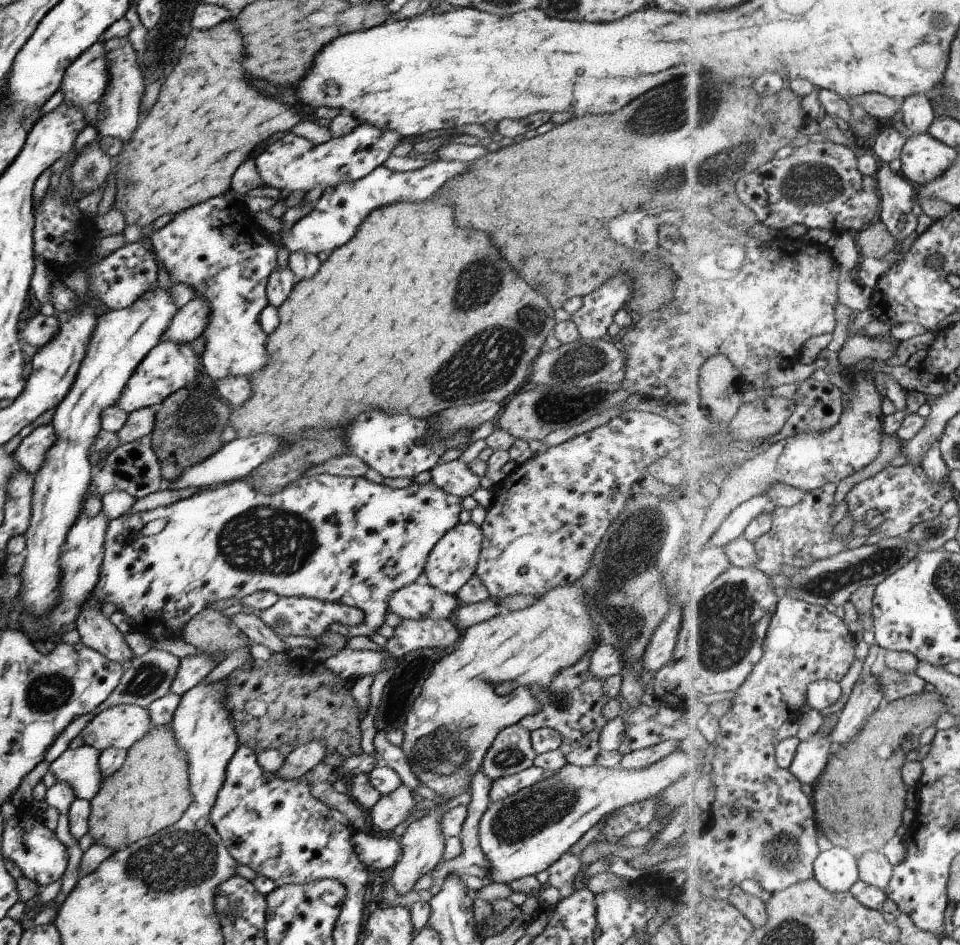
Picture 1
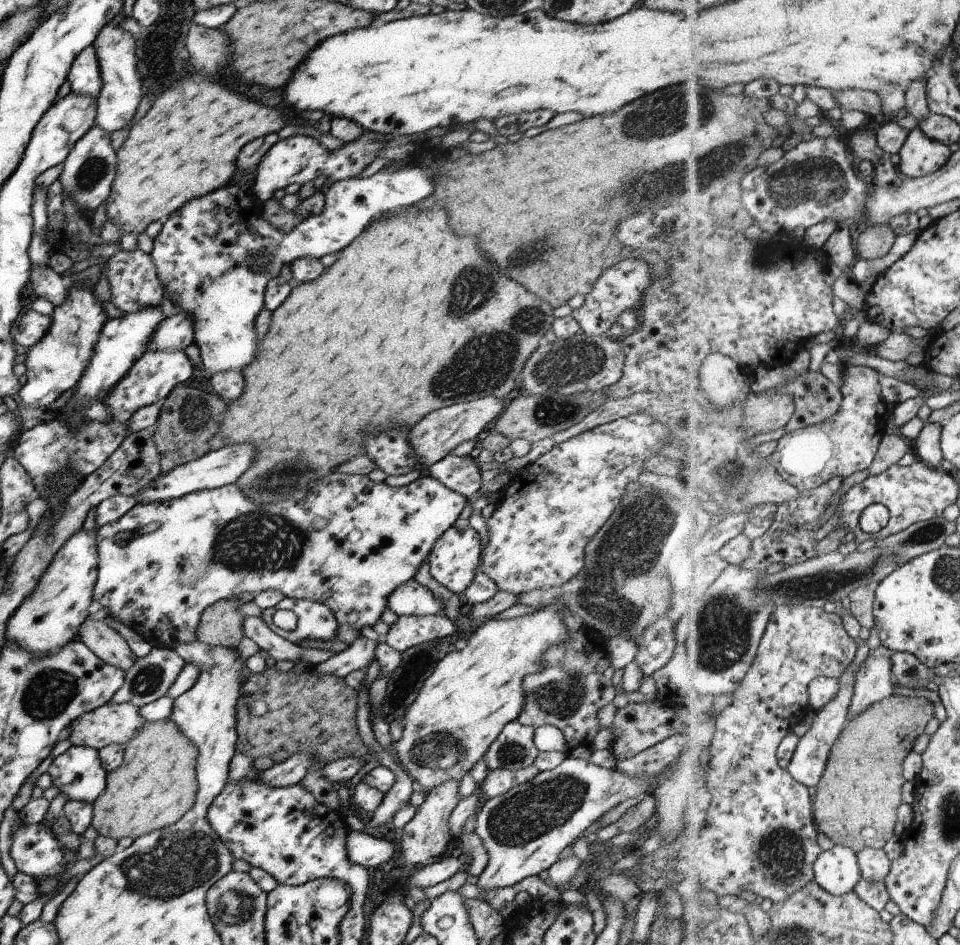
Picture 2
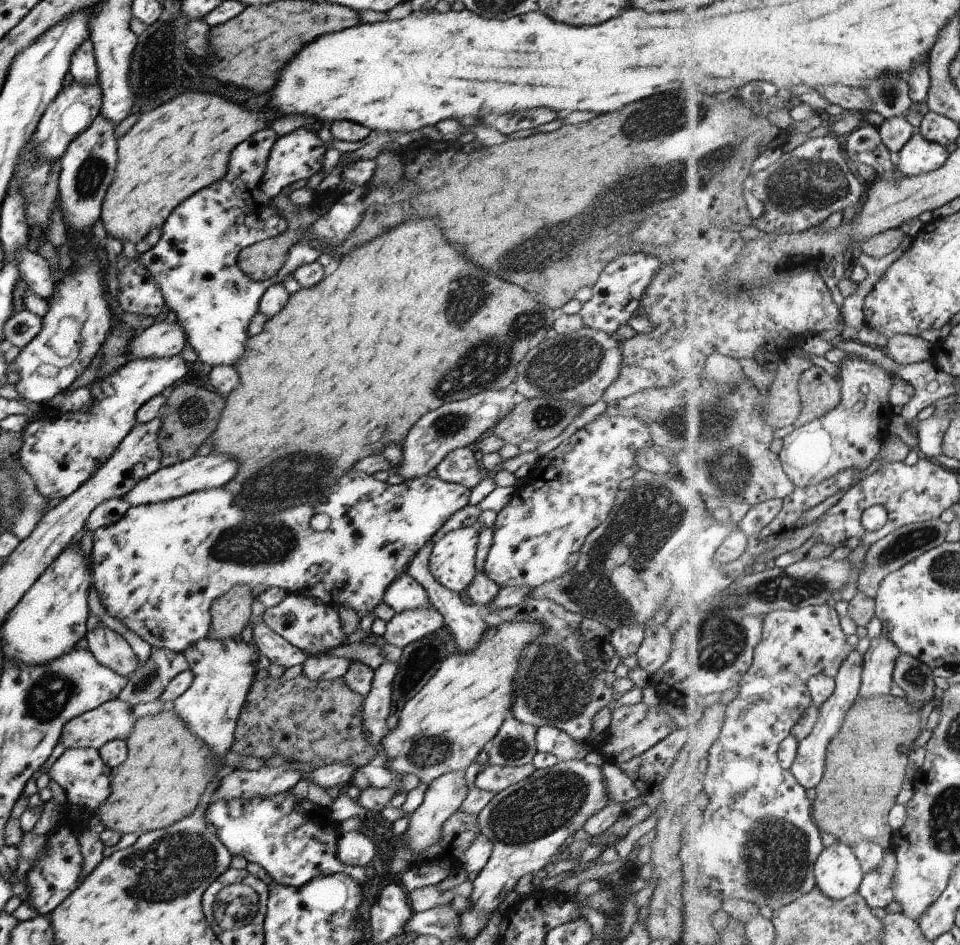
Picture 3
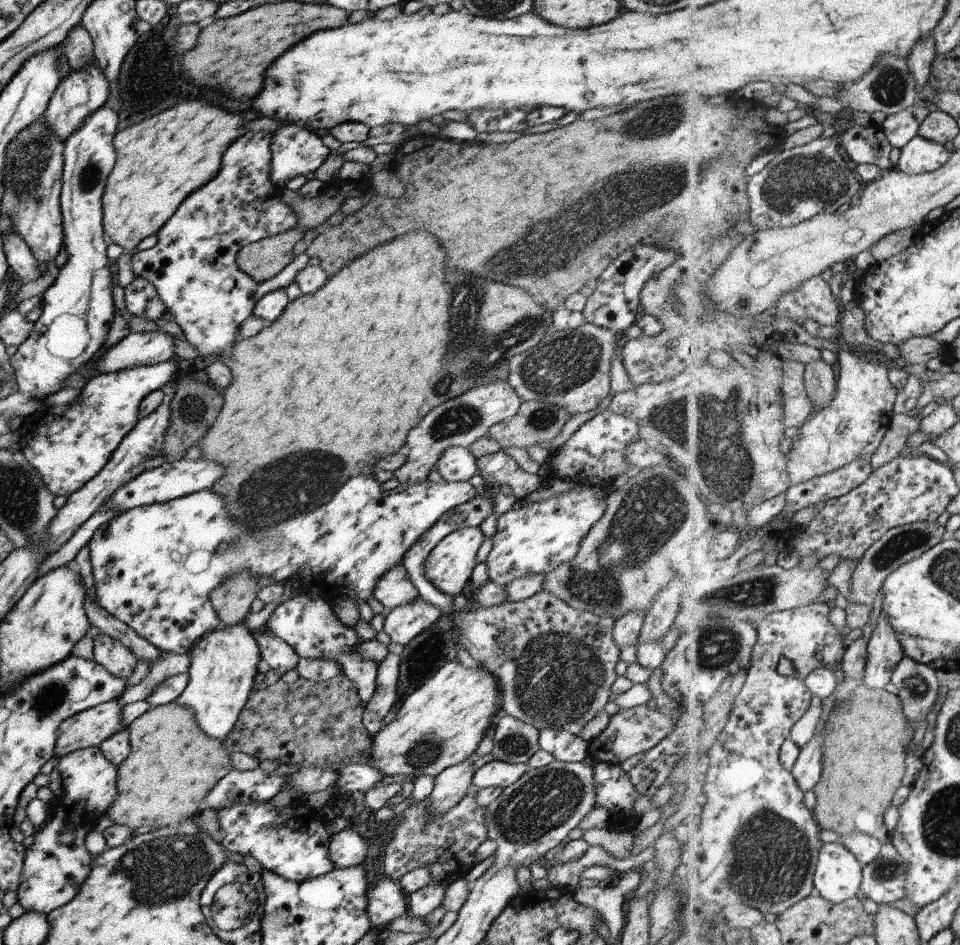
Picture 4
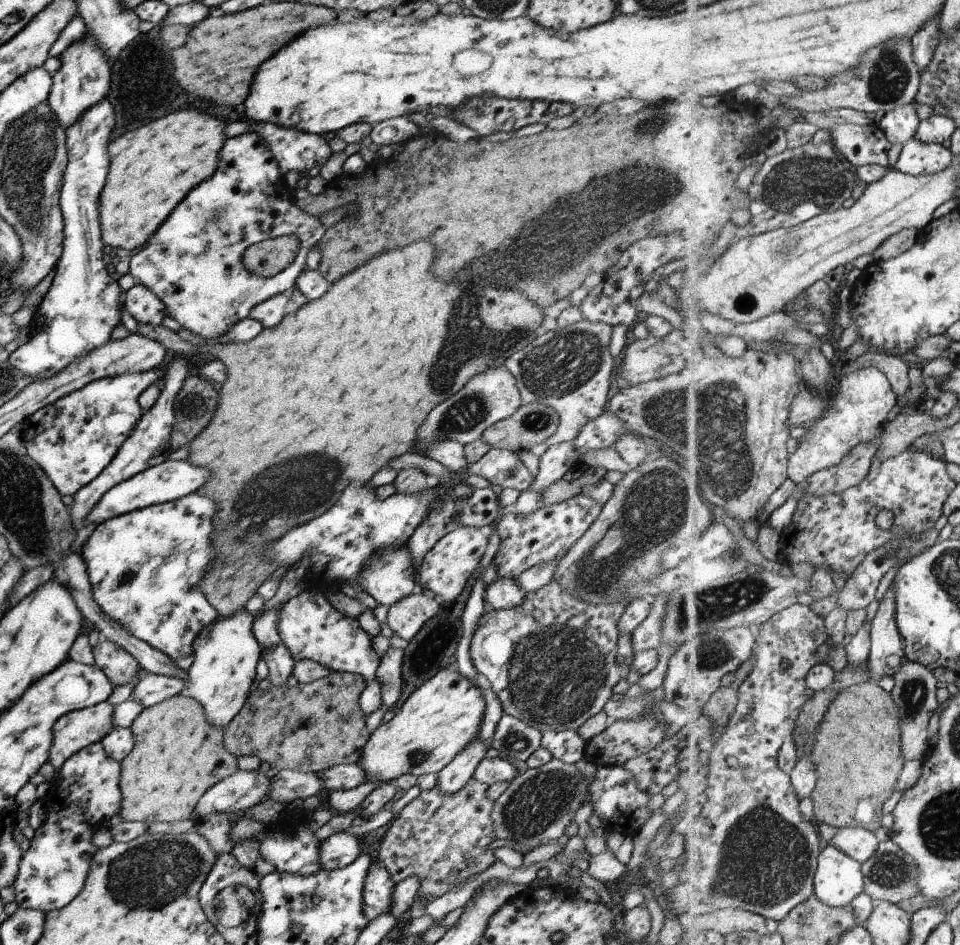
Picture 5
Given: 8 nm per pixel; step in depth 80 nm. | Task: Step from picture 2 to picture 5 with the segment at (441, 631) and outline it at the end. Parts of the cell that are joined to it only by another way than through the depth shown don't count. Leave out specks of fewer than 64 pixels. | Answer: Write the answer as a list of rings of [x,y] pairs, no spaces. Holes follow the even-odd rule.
[[[415,591],[388,606],[387,626],[393,634],[409,640],[439,608],[440,601],[428,593]]]

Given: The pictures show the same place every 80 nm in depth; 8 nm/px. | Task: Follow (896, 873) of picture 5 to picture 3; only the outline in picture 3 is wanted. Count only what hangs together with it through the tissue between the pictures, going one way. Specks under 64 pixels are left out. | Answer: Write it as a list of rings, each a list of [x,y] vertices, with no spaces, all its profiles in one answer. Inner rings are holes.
[[[893,848],[886,850],[882,865],[875,870],[865,872],[862,886],[858,890],[872,908],[887,908],[896,900],[893,879],[898,869],[898,856]]]

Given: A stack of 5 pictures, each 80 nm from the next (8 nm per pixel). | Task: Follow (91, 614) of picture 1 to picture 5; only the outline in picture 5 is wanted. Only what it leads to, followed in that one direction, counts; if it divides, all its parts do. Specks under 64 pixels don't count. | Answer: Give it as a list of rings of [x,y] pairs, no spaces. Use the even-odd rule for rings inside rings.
[[[101,638],[92,648],[94,665],[107,677],[113,687],[129,684],[138,678],[137,661],[113,641]]]

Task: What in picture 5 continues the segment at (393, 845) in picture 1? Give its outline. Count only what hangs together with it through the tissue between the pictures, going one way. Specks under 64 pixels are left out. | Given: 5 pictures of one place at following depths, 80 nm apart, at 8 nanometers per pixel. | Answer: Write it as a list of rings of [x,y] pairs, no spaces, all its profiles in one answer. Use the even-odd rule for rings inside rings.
[[[339,831],[318,844],[320,866],[326,871],[343,868],[360,853],[360,838]]]

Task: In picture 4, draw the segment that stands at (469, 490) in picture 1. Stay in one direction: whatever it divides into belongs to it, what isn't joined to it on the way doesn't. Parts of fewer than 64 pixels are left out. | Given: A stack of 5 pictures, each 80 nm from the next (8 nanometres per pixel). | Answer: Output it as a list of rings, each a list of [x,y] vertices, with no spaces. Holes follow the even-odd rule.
[[[466,447],[446,448],[439,455],[435,465],[443,480],[448,483],[467,481],[477,472],[476,460]]]

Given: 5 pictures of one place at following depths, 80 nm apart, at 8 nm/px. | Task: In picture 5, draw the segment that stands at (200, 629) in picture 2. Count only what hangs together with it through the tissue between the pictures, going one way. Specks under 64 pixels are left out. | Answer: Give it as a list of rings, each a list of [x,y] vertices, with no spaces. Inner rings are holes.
[[[415,242],[415,244],[409,244],[405,248],[375,256],[373,260],[363,263],[363,266],[358,266],[336,280],[319,300],[308,300],[305,306],[297,309],[297,312],[285,315],[279,326],[262,328],[261,332],[249,342],[223,344],[215,342],[214,345],[196,347],[188,341],[181,340],[176,332],[161,324],[154,327],[150,324],[137,324],[139,335],[159,342],[166,350],[173,350],[184,357],[190,357],[197,352],[208,352],[219,359],[227,368],[227,378],[225,378],[223,384],[219,385],[221,388],[217,392],[217,408],[213,412],[213,418],[201,430],[201,434],[186,445],[188,456],[185,459],[194,467],[207,468],[211,472],[211,478],[206,480],[199,488],[196,488],[193,493],[209,498],[217,506],[217,510],[214,510],[212,516],[213,532],[210,534],[210,545],[215,550],[215,558],[211,559],[208,564],[206,575],[200,582],[200,591],[203,593],[205,600],[216,610],[219,618],[228,617],[237,609],[244,608],[245,602],[256,593],[258,586],[278,567],[275,563],[268,561],[268,558],[264,555],[266,547],[278,541],[289,529],[323,514],[341,496],[343,488],[348,484],[356,483],[363,487],[381,466],[387,465],[396,456],[411,451],[418,428],[435,405],[454,395],[467,382],[467,379],[474,374],[491,367],[503,365],[504,360],[507,360],[511,354],[517,352],[523,346],[527,346],[536,337],[535,329],[539,327],[543,314],[540,309],[531,304],[530,299],[524,293],[515,292],[515,289],[505,290],[501,287],[463,290],[457,284],[443,284],[443,282],[429,276],[431,260],[433,260],[433,250],[431,250],[429,242]],[[295,494],[297,494],[297,498],[293,500],[293,504],[285,504],[285,498],[295,496]]]

